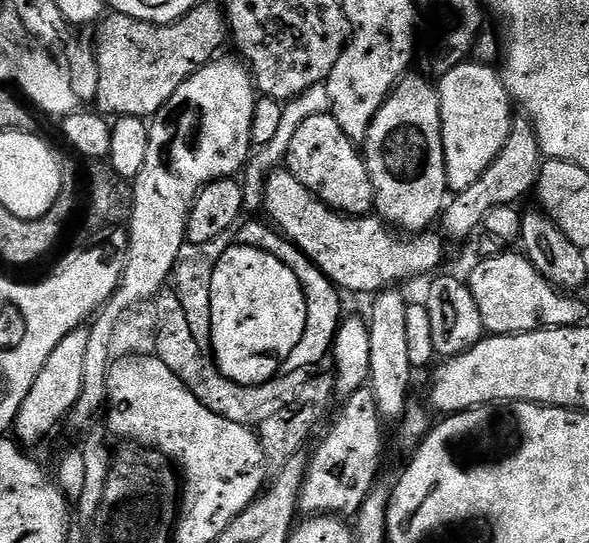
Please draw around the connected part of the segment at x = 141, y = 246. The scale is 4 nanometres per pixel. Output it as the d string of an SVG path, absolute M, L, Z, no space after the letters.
M218 57L196 71L175 89L167 105L163 105L148 124L147 157L131 183L133 210L127 220L129 231L121 284L88 328L83 389L79 401L69 410L68 426L77 431L84 432L85 422L106 406L111 364L108 346L117 318L132 306L156 300L170 282L175 257L179 257L179 249L187 242L185 230L197 192L216 179L234 178L249 159L249 126L259 95L248 66L233 59Z

